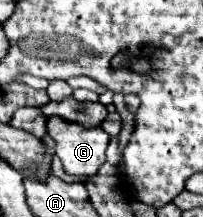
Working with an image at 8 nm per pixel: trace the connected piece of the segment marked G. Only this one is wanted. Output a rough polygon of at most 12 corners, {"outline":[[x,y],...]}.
{"outline":[[50,116],[64,172],[90,178],[110,136]]}

